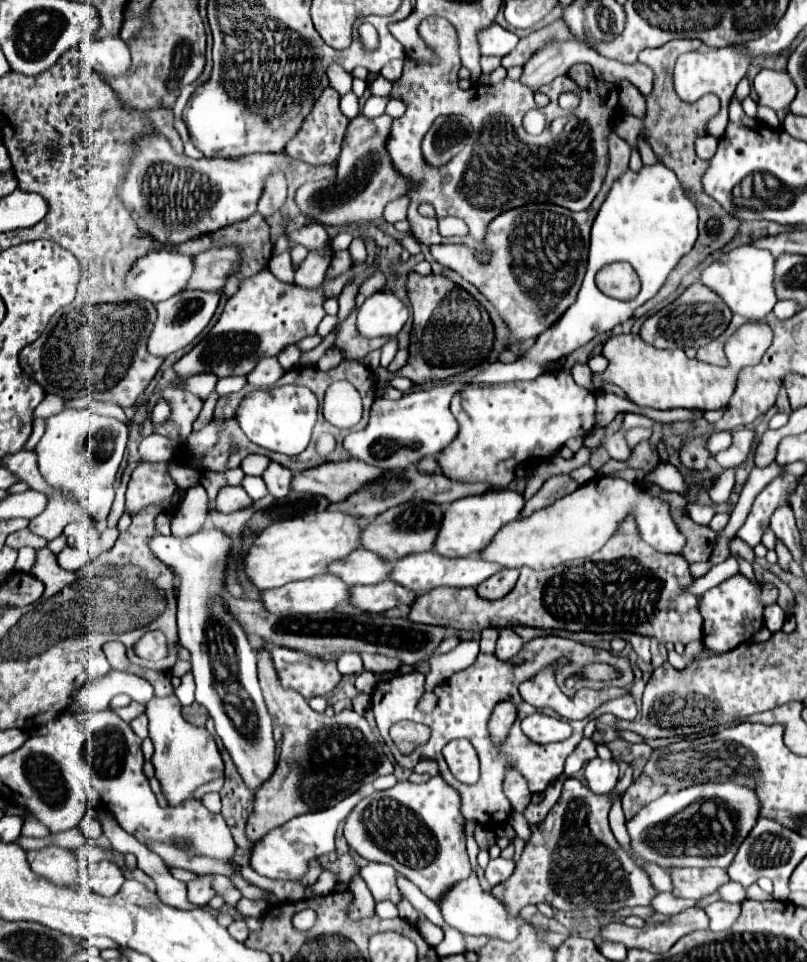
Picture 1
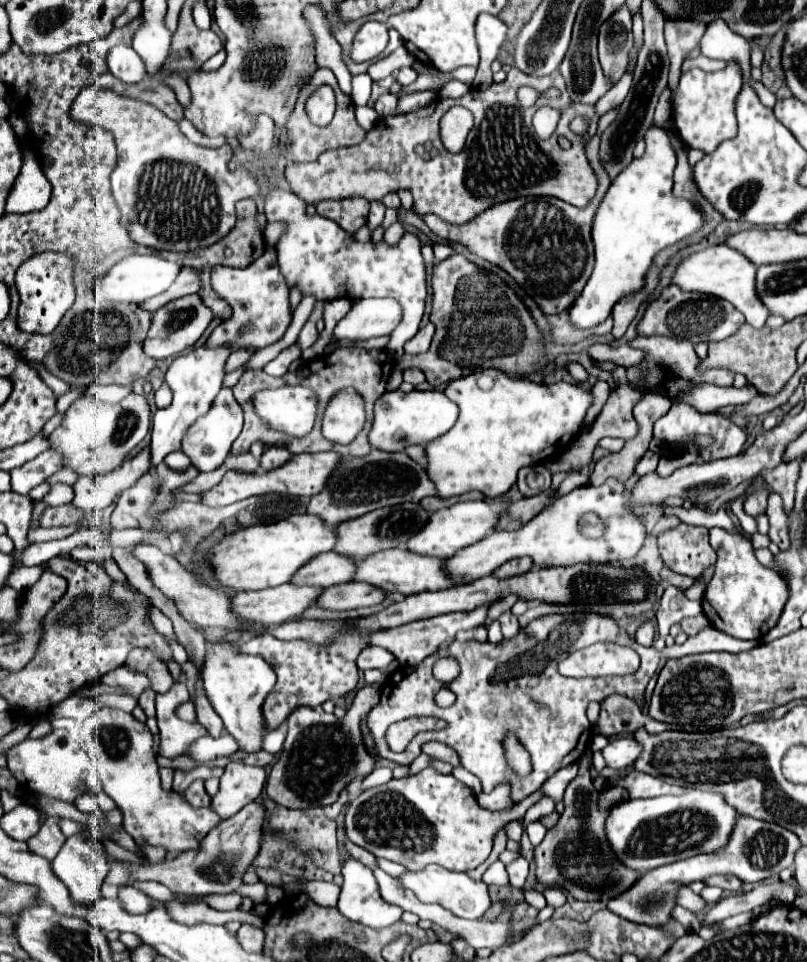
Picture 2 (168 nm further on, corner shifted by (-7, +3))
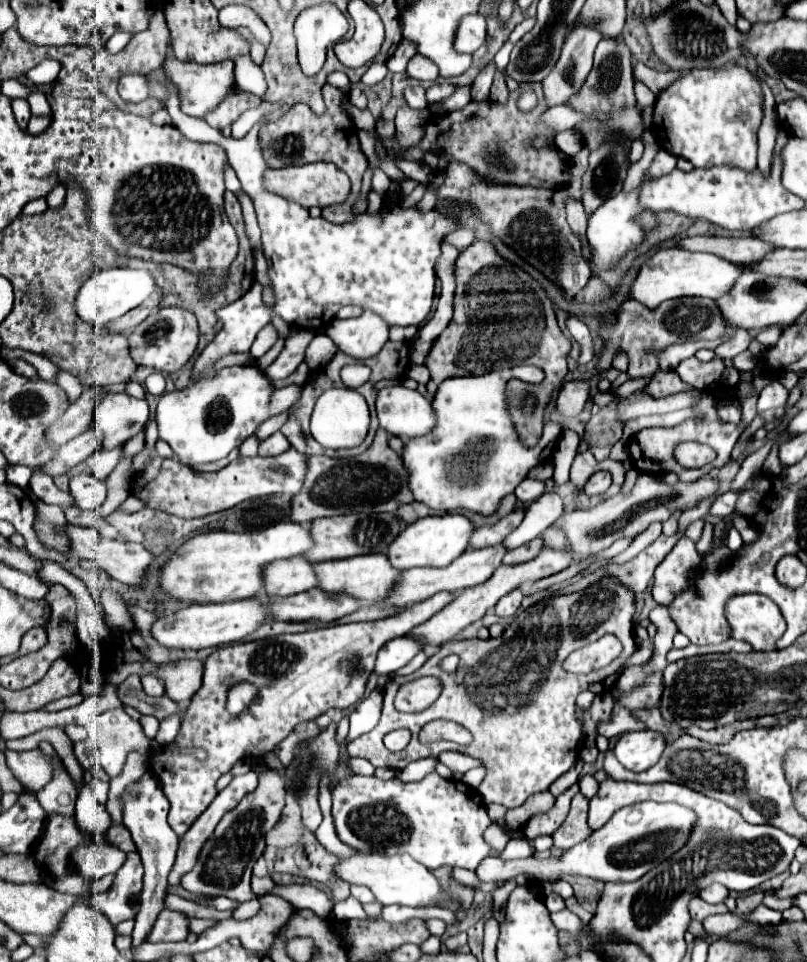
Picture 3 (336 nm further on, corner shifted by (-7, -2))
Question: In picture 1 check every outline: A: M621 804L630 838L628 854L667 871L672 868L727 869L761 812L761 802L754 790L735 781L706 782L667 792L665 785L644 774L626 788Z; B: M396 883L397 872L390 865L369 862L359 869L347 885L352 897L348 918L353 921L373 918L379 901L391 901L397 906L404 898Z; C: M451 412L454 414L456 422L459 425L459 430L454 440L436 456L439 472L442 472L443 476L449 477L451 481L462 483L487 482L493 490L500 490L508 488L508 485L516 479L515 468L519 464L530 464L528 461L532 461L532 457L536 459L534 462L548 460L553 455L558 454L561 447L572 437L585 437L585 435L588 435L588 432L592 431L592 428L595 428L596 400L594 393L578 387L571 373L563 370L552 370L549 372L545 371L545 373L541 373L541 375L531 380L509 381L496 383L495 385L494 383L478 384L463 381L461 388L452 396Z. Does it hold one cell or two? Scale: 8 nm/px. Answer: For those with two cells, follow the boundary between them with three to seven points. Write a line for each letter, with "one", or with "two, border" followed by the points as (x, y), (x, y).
A: two, border (666, 792), (652, 799), (627, 820)
B: two, border (359, 872), (362, 880), (377, 901)
C: one

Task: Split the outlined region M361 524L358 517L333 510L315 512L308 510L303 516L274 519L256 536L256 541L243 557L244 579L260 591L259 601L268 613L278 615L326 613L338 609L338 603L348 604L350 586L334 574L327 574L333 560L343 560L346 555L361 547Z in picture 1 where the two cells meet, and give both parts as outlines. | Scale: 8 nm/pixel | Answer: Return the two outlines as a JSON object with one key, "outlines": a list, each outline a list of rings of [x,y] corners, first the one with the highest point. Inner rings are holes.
{"outlines":[[[[308,510],[303,516],[289,519],[274,519],[256,536],[256,541],[243,557],[244,579],[259,591],[283,587],[286,583],[306,580],[327,574],[333,560],[343,560],[346,555],[361,547],[361,524],[358,517],[333,510],[315,512]]],[[[334,574],[311,577],[306,580],[286,583],[283,587],[260,591],[259,601],[268,613],[278,615],[326,613],[338,609],[338,603],[348,604],[350,600],[350,586]]]]}

